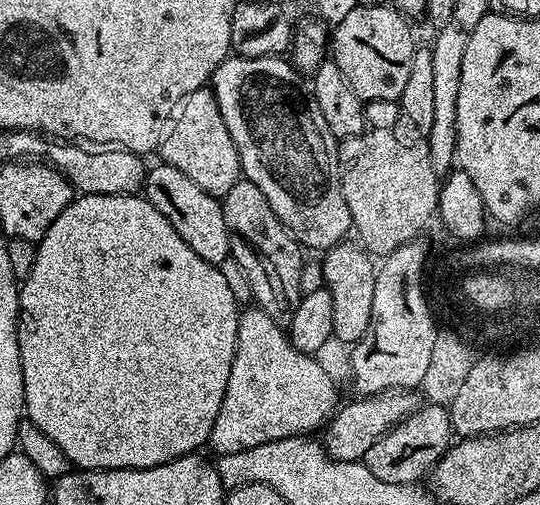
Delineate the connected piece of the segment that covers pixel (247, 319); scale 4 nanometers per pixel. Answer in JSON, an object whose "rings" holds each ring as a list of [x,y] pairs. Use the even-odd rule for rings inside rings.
{"rings":[[[256,305],[246,306],[239,315],[237,348],[231,377],[227,377],[227,393],[223,393],[223,405],[219,405],[219,417],[215,417],[208,446],[214,447],[216,454],[222,456],[243,453],[243,449],[255,449],[255,445],[267,445],[269,441],[283,441],[296,435],[312,436],[337,414],[337,387],[335,380],[327,375],[312,354],[293,348],[288,334],[278,323],[271,321],[265,311]]]}

